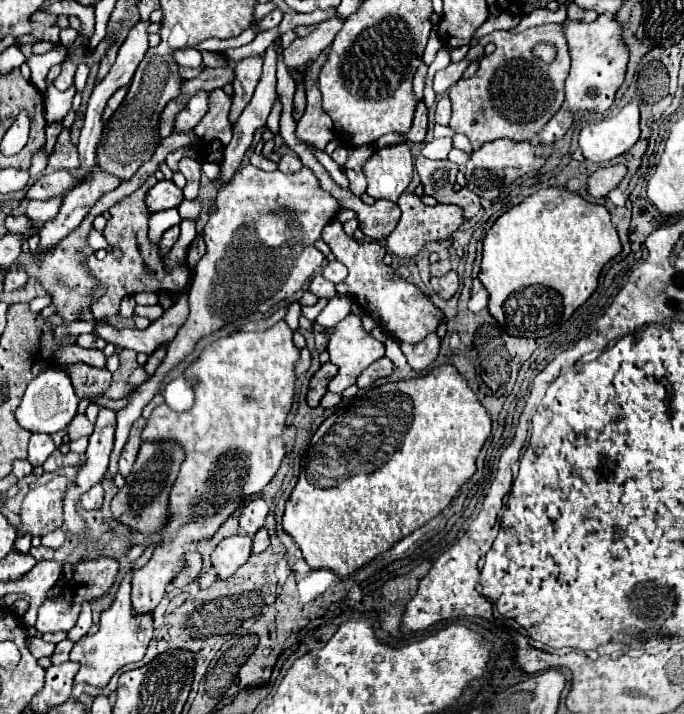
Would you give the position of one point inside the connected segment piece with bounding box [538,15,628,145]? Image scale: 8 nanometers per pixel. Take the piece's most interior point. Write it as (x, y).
(599, 57)

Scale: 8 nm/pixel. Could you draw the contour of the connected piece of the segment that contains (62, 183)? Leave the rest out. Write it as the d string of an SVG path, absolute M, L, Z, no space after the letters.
M54 171L50 175L44 175L28 189L28 199L50 199L58 193L68 193L72 185L76 183L74 175L70 171Z

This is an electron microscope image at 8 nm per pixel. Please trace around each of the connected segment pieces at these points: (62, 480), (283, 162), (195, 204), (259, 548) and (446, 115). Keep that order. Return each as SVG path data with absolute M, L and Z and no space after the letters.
M54 477L46 485L32 489L20 513L20 533L30 535L46 535L58 527L62 527L62 505L64 489L68 485L66 477Z
M284 155L280 161L278 161L278 169L282 173L296 173L302 169L302 161L296 157L296 155Z
M182 201L178 205L178 213L182 219L194 219L196 221L198 215L202 213L202 209L204 209L202 201Z
M262 527L256 535L254 535L254 541L252 541L252 553L262 553L266 547L270 545L270 539L268 539L268 531Z
M444 95L440 101L438 101L438 107L436 107L436 123L438 125L448 125L450 121L450 99Z

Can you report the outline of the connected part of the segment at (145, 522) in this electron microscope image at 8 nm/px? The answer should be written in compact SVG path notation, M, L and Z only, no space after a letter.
M144 441L134 463L134 471L126 477L126 485L112 499L112 515L132 531L156 533L168 523L168 493L176 481L176 473L184 461L184 449L172 445L172 441Z

